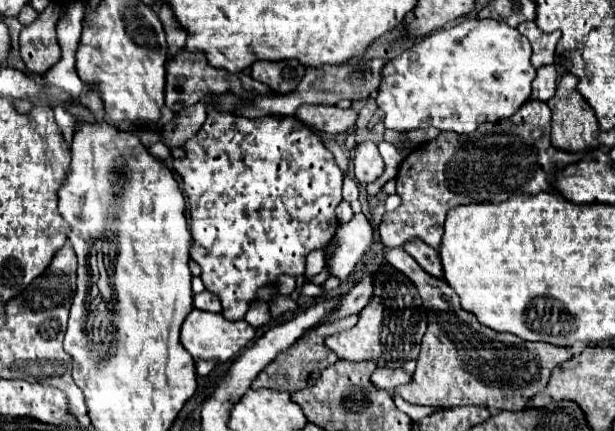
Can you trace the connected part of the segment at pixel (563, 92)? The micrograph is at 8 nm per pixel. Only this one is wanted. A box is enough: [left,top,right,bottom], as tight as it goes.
[547,74,599,152]

